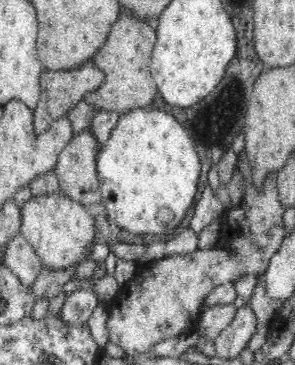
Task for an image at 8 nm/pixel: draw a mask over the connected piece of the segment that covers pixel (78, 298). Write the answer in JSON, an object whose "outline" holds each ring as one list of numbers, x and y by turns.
{"outline":[[88,287,78,289,65,298,60,320,70,324,84,324,101,302,98,295]]}

